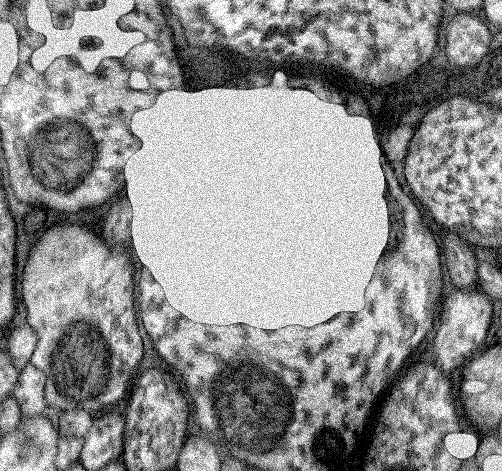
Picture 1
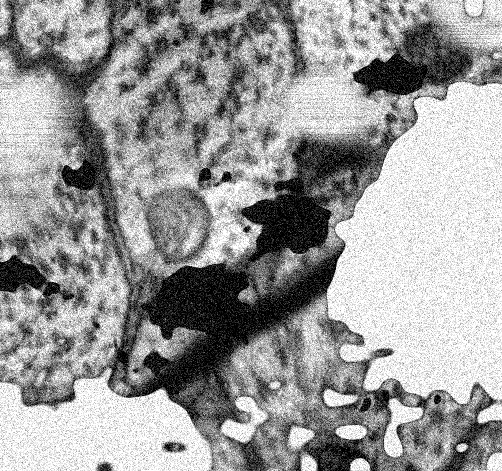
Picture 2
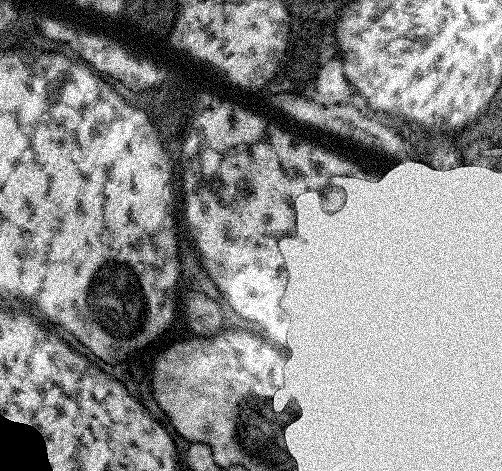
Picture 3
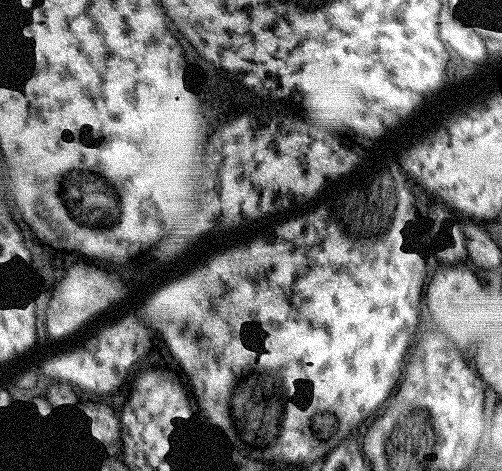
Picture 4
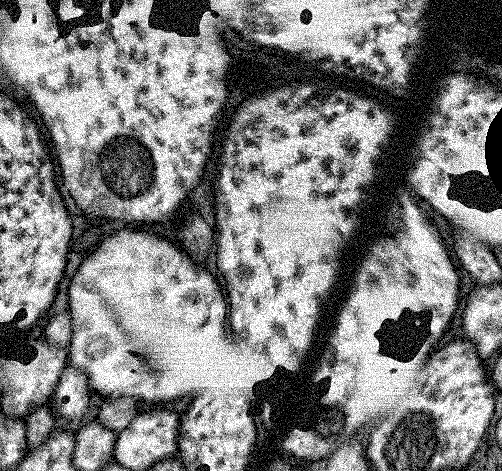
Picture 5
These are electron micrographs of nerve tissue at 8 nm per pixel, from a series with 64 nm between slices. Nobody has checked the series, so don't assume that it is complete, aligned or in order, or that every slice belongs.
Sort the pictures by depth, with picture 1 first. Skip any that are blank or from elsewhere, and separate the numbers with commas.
1, 3, 2, 5, 4

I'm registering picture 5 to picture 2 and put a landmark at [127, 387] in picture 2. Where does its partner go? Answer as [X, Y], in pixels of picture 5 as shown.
[69, 316]

